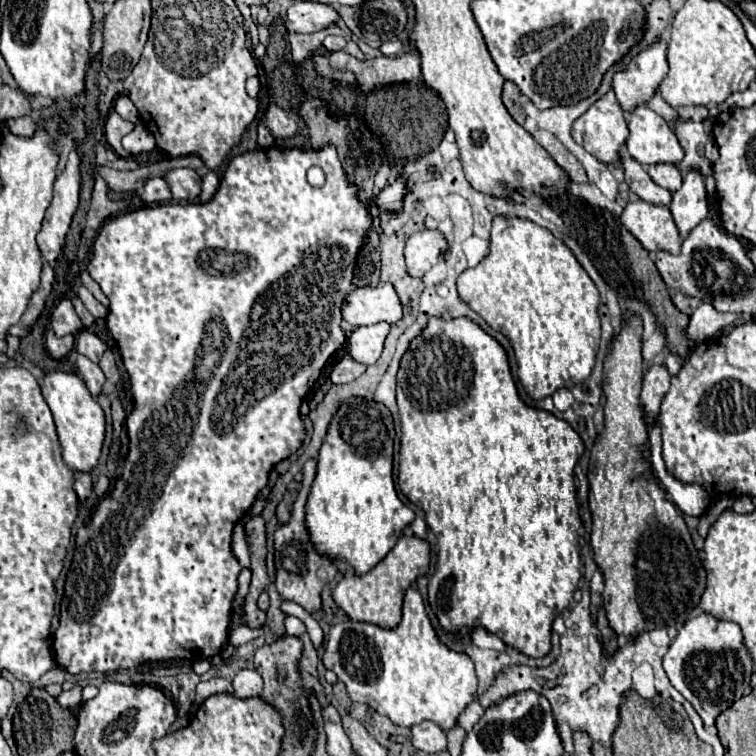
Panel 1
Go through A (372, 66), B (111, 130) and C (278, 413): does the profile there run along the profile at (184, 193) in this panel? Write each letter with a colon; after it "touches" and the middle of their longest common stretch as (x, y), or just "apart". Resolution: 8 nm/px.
A: apart
B: apart
C: touches (186, 201)

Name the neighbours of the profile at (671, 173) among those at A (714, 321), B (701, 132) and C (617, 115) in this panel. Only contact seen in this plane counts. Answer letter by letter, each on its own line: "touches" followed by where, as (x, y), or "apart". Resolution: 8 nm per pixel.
A: apart
B: touches (679, 170)
C: apart

